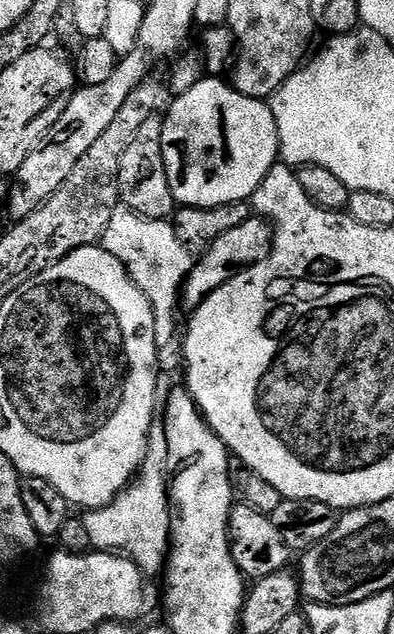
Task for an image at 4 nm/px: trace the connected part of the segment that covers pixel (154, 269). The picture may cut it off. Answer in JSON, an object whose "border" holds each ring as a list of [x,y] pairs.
{"border":[[[123,206],[116,207],[113,218],[103,232],[101,246],[121,262],[131,280],[145,293],[154,311],[155,347],[163,352],[175,336],[174,312],[179,306],[182,283],[194,264],[192,253],[180,246],[168,221],[145,220]]]}

